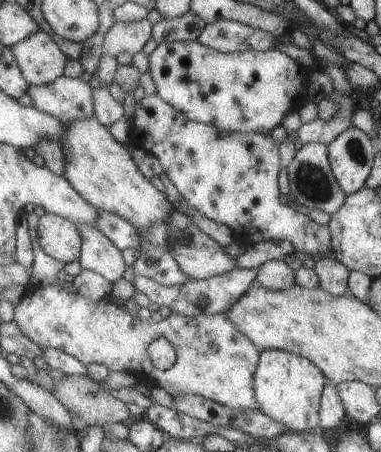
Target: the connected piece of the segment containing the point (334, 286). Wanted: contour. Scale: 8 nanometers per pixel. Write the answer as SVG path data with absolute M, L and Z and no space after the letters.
M332 254L315 261L316 273L320 276L320 287L335 296L347 296L350 291L349 270L340 260Z

